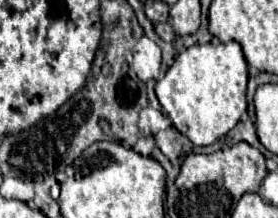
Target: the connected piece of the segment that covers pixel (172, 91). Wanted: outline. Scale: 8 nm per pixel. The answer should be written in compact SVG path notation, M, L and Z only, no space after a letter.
M239 42L195 44L183 50L175 64L155 84L161 108L173 126L195 146L207 146L225 136L247 110L247 60Z

